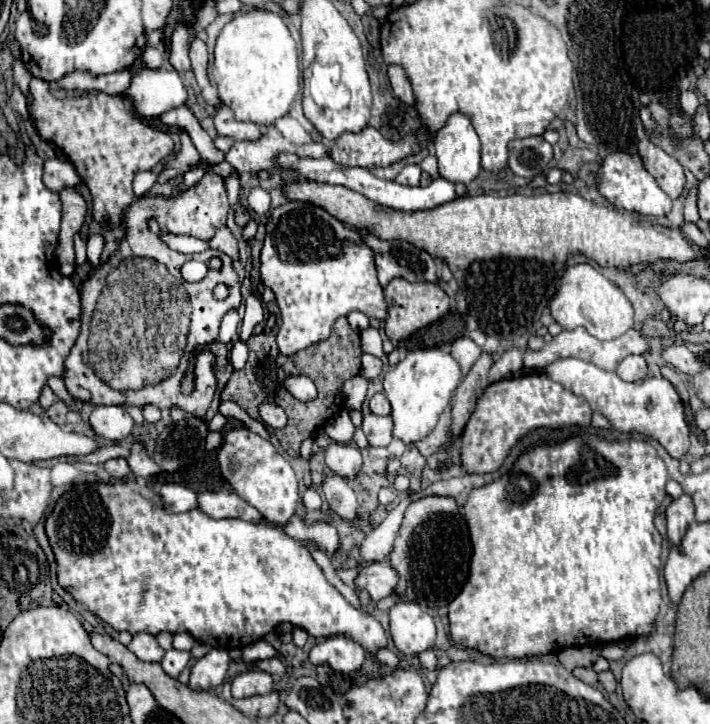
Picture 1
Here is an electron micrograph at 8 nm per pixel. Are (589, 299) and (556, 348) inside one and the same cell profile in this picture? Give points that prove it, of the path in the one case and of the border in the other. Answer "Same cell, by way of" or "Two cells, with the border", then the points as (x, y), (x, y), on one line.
Two cells, with the border (559, 329), (572, 331), (573, 329), (584, 327), (591, 335), (594, 335), (595, 337), (598, 337), (602, 340), (610, 340)

